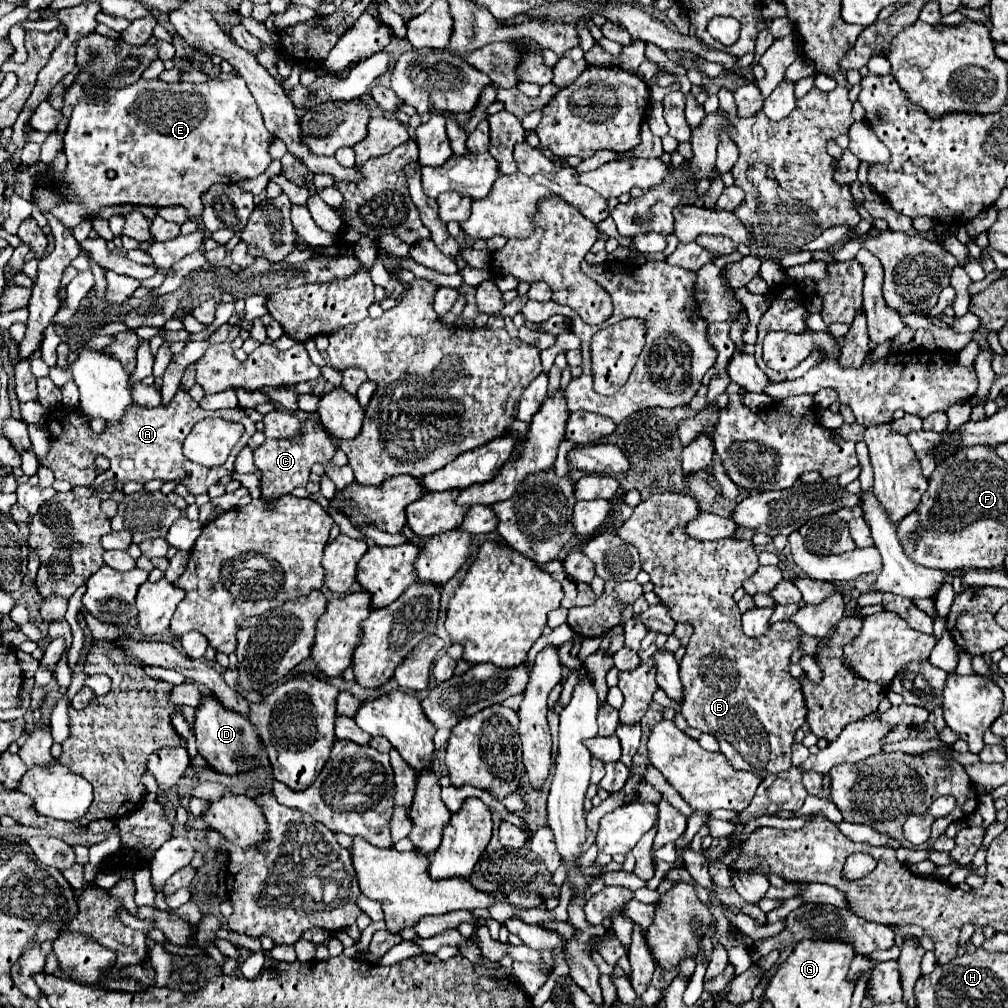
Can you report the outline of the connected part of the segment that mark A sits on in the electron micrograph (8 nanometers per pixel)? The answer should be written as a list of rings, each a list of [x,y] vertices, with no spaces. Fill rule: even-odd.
[[[180,391],[172,399],[170,405],[160,405],[156,409],[144,409],[138,405],[132,405],[130,411],[126,413],[124,421],[120,425],[108,425],[102,433],[94,433],[88,425],[88,421],[80,413],[66,413],[66,411],[56,411],[46,417],[46,425],[50,431],[50,451],[42,459],[42,465],[50,467],[56,475],[56,479],[66,479],[72,485],[102,485],[104,481],[138,481],[146,483],[152,479],[158,479],[162,483],[182,483],[188,487],[188,493],[202,495],[210,489],[210,485],[220,483],[222,477],[230,475],[234,471],[234,461],[238,453],[246,447],[248,439],[256,433],[254,421],[244,413],[244,409],[222,409],[222,411],[206,411],[200,409],[200,405],[186,393]],[[206,417],[220,417],[226,421],[238,421],[246,427],[246,433],[242,439],[236,443],[227,461],[217,467],[202,467],[198,463],[188,461],[182,455],[182,443],[192,431],[192,427]],[[96,455],[106,455],[110,459],[110,471],[98,475],[94,459]]]

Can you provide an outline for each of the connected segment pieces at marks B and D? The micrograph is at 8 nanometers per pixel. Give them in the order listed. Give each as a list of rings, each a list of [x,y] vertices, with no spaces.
[[[660,493],[634,507],[634,513],[620,527],[622,541],[632,543],[640,553],[642,569],[654,583],[654,593],[670,607],[674,621],[690,621],[694,633],[686,645],[686,655],[680,661],[680,679],[684,685],[684,697],[680,701],[682,717],[690,727],[704,733],[712,733],[720,741],[720,751],[730,765],[740,771],[750,771],[758,777],[786,771],[790,761],[790,747],[800,725],[806,721],[806,701],[800,689],[800,681],[790,675],[790,655],[800,649],[802,631],[792,621],[780,621],[770,625],[766,635],[752,639],[742,631],[742,613],[732,599],[734,591],[744,585],[758,569],[758,555],[752,541],[696,541],[684,533],[686,523],[696,517],[698,505],[688,493]]]
[[[216,695],[200,697],[200,705],[196,707],[194,733],[196,733],[196,741],[198,741],[198,753],[216,771],[232,775],[232,773],[248,771],[250,767],[258,765],[254,759],[254,755],[260,751],[256,727],[252,727],[246,717],[240,717],[238,713],[224,709],[224,705],[220,705],[220,701],[216,701]]]

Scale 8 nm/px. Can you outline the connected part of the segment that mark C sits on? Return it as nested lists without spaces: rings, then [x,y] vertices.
[[[304,421],[302,423],[302,439],[290,441],[290,439],[266,439],[264,445],[260,445],[254,451],[254,463],[262,471],[262,497],[276,499],[280,495],[292,493],[294,487],[305,487],[309,481],[311,467],[314,463],[322,463],[326,469],[326,475],[334,481],[338,491],[344,491],[348,485],[354,483],[354,473],[350,465],[344,467],[330,467],[330,459],[336,451],[336,445],[330,441],[330,437],[314,423]]]

